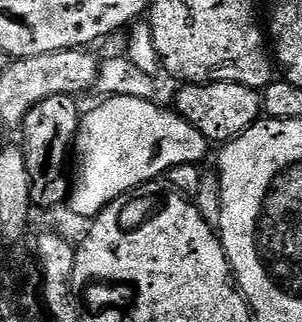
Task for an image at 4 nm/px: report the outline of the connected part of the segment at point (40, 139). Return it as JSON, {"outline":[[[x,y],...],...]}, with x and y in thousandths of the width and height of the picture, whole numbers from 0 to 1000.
{"outline":[[[192,295],[136,314],[70,385],[76,435],[70,453],[83,506],[103,553],[103,627],[119,646],[195,643],[225,627],[228,556],[222,568],[222,491],[238,491],[242,460],[262,425],[268,342],[252,311],[228,295]]]}

